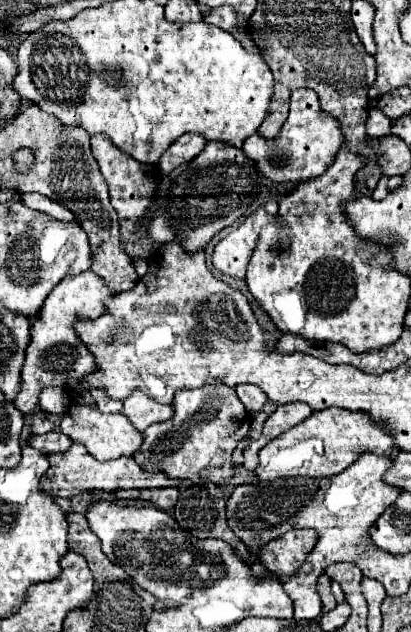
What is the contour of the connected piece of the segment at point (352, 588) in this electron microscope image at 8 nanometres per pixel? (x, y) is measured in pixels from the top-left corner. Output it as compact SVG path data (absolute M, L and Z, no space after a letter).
M336 562L336 564L326 568L326 574L342 586L348 604L366 604L366 600L362 596L362 590L360 590L362 570L356 564L352 564L352 562L342 562L342 564Z

